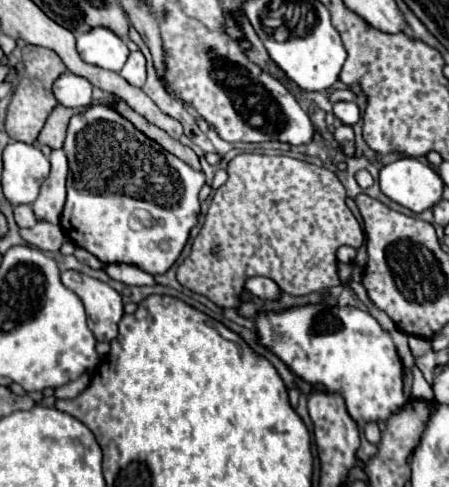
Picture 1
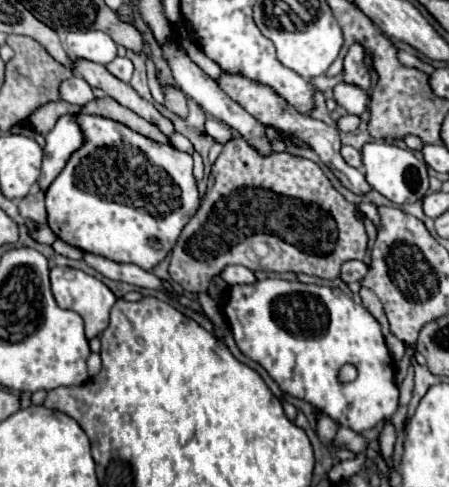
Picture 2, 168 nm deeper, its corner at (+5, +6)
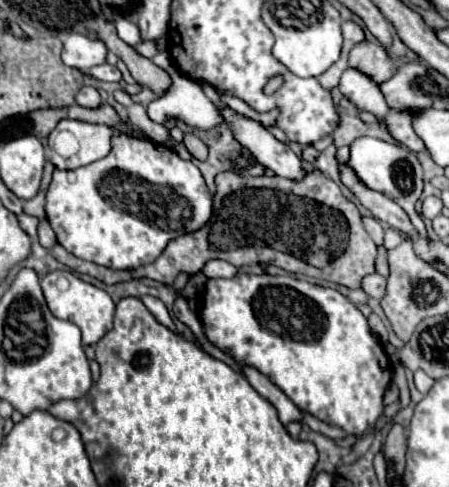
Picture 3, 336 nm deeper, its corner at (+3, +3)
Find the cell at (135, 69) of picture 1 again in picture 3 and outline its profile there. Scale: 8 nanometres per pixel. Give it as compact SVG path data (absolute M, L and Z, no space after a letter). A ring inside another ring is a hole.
M110 64L92 66L92 68L84 70L84 74L88 74L94 80L104 80L104 82L118 82L120 80L120 70L116 66L110 66Z

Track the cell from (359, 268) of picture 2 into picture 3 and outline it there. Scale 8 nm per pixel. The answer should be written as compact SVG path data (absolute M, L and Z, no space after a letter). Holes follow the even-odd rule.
M380 274L366 276L366 278L362 280L362 290L364 290L368 296L380 300L380 298L386 294L386 278L380 276Z

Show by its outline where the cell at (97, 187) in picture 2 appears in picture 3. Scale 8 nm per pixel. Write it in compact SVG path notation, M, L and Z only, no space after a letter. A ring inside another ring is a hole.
M116 134L112 138L112 150L108 156L88 164L88 166L82 166L82 168L76 168L76 170L54 170L52 174L52 182L50 182L50 188L46 192L46 218L52 226L52 230L56 232L56 238L58 242L68 250L72 252L74 256L82 258L82 260L90 260L90 262L96 262L100 266L106 266L106 268L114 268L114 270L132 270L132 268L138 268L138 266L146 266L146 264L152 264L152 260L156 260L156 256L160 256L160 252L166 248L166 244L182 234L190 234L190 232L196 232L200 230L210 218L212 218L212 194L208 192L206 188L206 182L200 174L200 170L194 166L194 162L186 162L182 160L176 152L152 142L152 140L144 140L144 138L136 138L136 136L130 136L130 134Z

